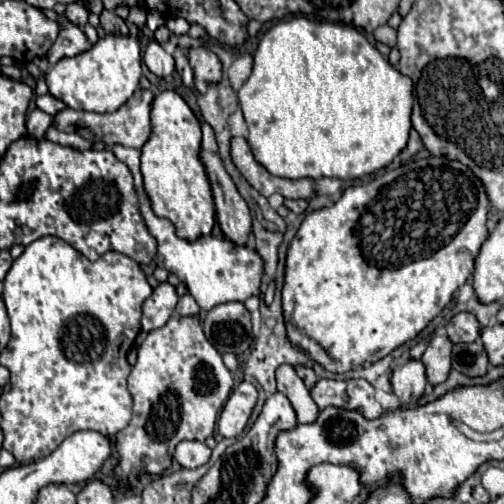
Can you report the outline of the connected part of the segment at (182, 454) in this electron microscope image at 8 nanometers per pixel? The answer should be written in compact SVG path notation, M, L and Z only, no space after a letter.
M184 440L176 446L174 450L174 458L180 462L180 466L184 468L198 468L202 464L208 462L210 458L210 448L204 442L196 442L196 440Z

